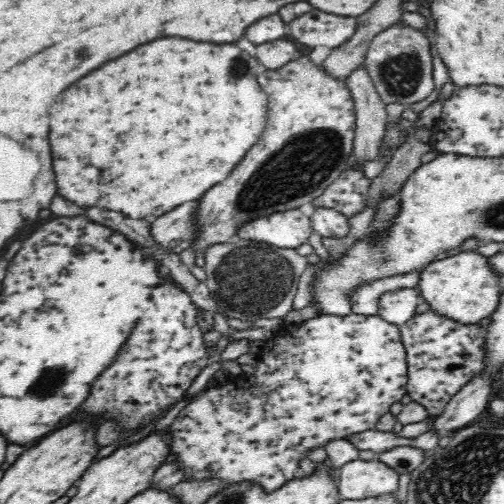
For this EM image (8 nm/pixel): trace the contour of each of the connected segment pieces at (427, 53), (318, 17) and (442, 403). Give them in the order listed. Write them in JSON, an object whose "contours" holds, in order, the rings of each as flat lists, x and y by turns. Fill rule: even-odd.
{"contours":[[[400,22,378,33,370,42,364,69,372,79,373,86,386,104,398,102,409,106,413,102,423,101,436,89,434,76,432,75,431,38,420,30]],[[310,10,290,24,292,38,308,48,336,48,350,40,356,28,357,21,354,17,324,14,320,10]],[[428,311,414,315,399,325,408,365,407,393,424,405,430,415,444,412,451,398,484,368,484,336,486,328,464,325]]]}

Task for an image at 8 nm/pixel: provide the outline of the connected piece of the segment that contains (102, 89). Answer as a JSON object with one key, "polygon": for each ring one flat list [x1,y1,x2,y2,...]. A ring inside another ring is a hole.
{"polygon":[[160,38,150,44,144,44,136,48,134,52,124,54,122,58,116,58,104,66,100,66,96,72,90,72,88,76,80,78,72,84,72,88,64,90,58,98,58,104,52,106,50,112,50,144,52,144,52,162,56,172,56,184,58,194,72,200,78,206,96,206,96,208,108,208,120,214,126,214,128,218,142,220,148,216,162,216,170,212,172,208,196,200,204,196,208,188,224,180,230,170,246,156,246,152,258,142,264,126,266,126,266,96,258,84,260,64,256,58,252,58,248,52,238,48,236,44,208,44,208,42,194,42,184,38]]}

